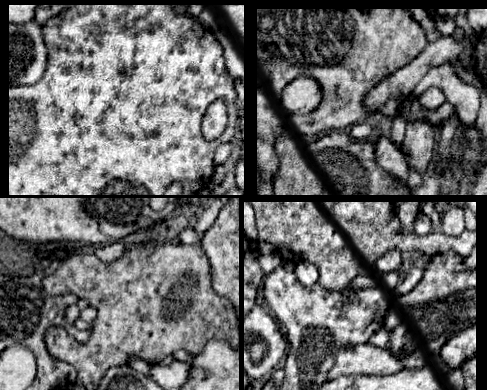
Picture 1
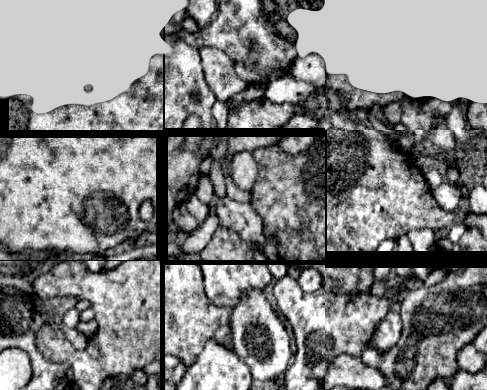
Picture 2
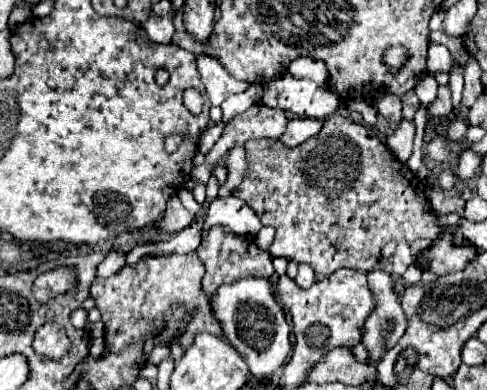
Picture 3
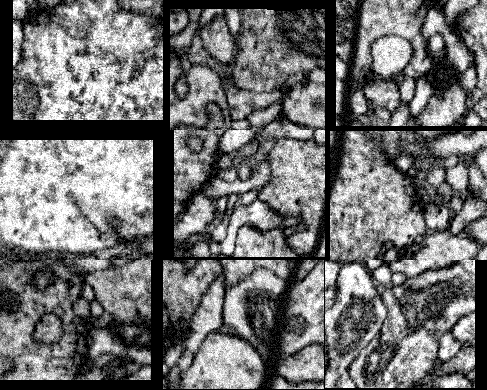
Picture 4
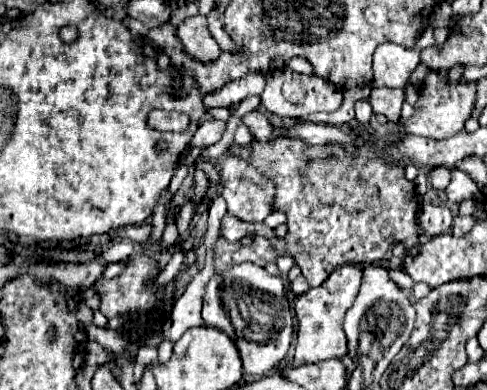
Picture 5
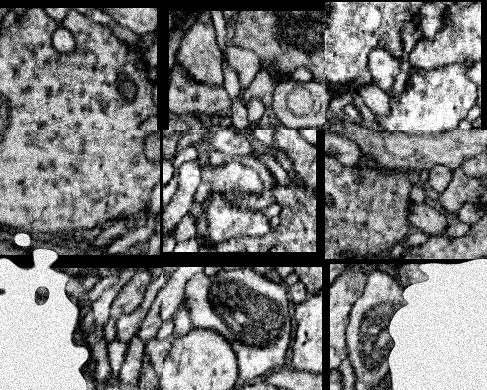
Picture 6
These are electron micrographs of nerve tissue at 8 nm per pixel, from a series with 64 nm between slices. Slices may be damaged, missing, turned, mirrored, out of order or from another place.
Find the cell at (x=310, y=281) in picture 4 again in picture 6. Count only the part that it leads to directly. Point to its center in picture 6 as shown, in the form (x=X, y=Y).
(x=315, y=350)

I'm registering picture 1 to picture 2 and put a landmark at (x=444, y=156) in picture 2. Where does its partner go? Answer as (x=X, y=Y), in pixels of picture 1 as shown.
(x=441, y=185)

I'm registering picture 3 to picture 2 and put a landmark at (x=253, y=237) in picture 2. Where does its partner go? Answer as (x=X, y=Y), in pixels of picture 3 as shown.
(x=248, y=230)

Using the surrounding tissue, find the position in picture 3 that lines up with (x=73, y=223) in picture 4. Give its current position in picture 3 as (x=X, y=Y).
(x=75, y=211)

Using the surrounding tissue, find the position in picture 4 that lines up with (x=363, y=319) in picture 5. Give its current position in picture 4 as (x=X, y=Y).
(x=335, y=313)

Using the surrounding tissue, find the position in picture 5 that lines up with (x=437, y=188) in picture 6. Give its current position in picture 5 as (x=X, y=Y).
(x=437, y=189)

